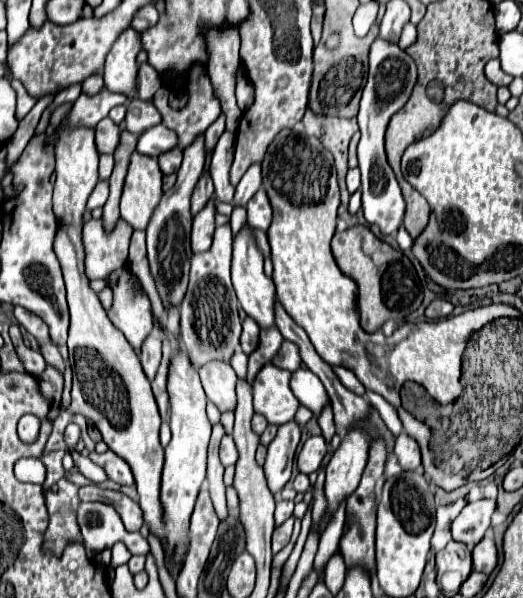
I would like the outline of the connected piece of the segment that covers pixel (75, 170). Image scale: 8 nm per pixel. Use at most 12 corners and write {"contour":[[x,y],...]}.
{"contour":[[94,130],[54,144],[54,250],[70,308],[70,412],[128,462],[144,522],[166,534],[158,406],[84,274]]}

